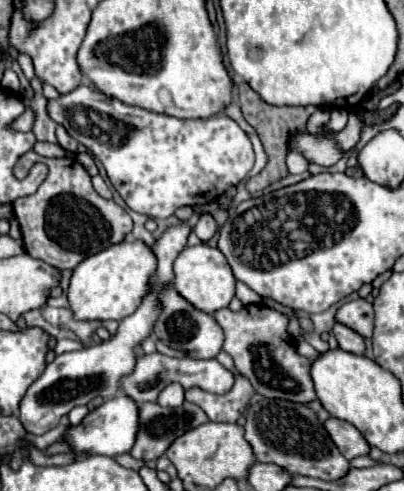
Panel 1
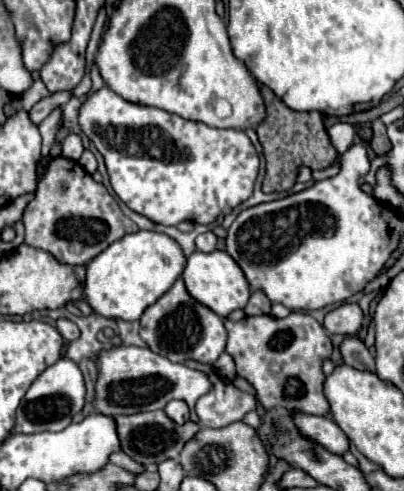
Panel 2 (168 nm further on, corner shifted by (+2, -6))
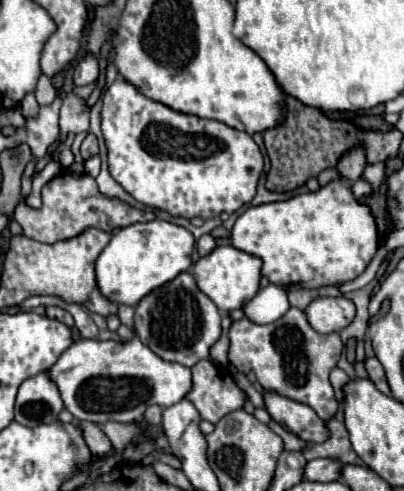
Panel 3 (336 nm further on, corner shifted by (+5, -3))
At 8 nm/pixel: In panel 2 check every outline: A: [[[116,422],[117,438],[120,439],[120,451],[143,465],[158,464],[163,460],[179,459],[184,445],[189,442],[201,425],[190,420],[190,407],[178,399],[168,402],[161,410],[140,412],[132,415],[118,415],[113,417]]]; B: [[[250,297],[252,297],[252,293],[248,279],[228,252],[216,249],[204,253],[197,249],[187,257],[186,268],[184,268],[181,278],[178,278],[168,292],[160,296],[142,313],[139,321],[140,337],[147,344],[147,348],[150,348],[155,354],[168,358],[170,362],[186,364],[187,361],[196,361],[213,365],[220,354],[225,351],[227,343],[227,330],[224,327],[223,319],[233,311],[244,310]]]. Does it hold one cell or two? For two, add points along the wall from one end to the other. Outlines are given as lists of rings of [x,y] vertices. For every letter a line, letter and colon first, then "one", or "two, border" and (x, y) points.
A: two, border (163, 409), (179, 425), (189, 420)
B: two, border (182, 277), (185, 289), (223, 318)

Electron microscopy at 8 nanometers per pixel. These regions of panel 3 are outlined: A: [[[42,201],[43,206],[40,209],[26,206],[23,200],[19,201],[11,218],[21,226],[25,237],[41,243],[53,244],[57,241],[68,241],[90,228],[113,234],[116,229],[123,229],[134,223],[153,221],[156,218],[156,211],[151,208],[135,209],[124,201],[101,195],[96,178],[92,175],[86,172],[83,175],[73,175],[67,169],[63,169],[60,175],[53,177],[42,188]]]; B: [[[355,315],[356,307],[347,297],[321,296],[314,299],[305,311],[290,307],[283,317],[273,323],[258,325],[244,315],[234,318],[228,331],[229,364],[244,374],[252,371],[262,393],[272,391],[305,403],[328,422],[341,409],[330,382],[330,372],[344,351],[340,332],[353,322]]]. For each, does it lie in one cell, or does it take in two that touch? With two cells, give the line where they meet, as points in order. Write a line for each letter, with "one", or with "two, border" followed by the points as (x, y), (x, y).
A: one
B: two, border (304, 311), (306, 320), (315, 330), (322, 333), (339, 332)

